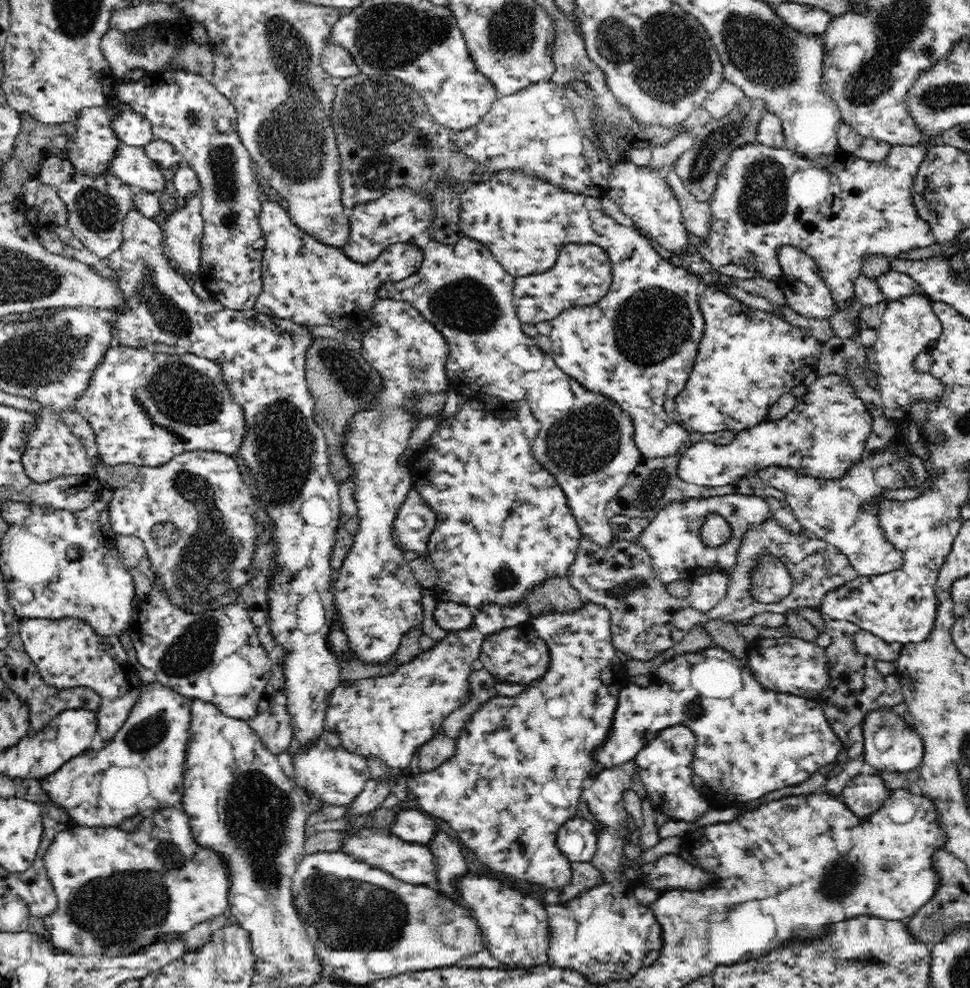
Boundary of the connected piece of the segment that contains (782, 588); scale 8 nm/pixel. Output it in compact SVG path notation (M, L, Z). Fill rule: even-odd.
M765 558L765 563L757 570L753 594L762 602L780 602L791 590L791 580L784 565L774 559Z

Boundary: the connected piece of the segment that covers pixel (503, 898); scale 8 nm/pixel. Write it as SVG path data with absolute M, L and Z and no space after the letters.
M467 874L459 884L467 906L472 908L480 929L481 946L490 951L505 971L529 971L546 965L549 926L548 915L540 901L517 890L506 888L496 880Z

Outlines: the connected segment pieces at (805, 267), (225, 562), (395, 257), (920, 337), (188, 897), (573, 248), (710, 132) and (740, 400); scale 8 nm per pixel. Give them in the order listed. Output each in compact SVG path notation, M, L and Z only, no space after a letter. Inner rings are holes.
M785 245L777 249L777 262L780 268L784 269L784 277L780 279L781 286L786 291L790 309L804 316L804 318L828 319L837 311L837 307L832 301L830 292L824 285L824 280L820 278L812 258L802 252L800 248Z
M186 450L158 466L142 465L132 481L110 494L108 509L112 532L133 534L144 541L151 567L169 590L176 606L200 612L236 600L233 592L250 578L250 554L262 528L254 519L254 499L232 455L214 450Z
M270 200L262 203L259 223L265 250L261 261L262 288L253 310L307 327L332 326L350 334L374 310L382 285L408 279L424 262L422 250L405 243L391 245L373 262L354 262L341 248L327 246L303 233L292 224L287 212Z
M919 294L894 300L887 305L882 324L876 328L877 339L874 348L879 367L879 385L881 386L883 409L885 415L895 421L895 426L897 426L902 418L903 420L908 420L910 402L914 402L914 399L930 402L939 398L940 392L944 390L944 386L940 385L936 378L933 378L928 373L917 373L913 368L914 358L924 350L929 342L940 338L943 331L941 320L933 312L931 305L932 301L930 299Z
M169 807L164 808L162 811L156 810L143 813L143 818L145 822L140 822L132 832L126 832L118 826L88 827L78 825L72 830L58 833L54 837L54 842L48 848L44 862L48 878L53 884L58 897L59 907L57 913L44 917L43 922L45 923L45 928L50 932L51 943L59 952L82 956L106 955L109 957L136 954L158 941L171 941L172 937L184 936L196 925L212 920L220 915L227 915L229 906L228 873L226 873L226 867L224 867L224 863L217 856L199 850L199 847L194 843L194 839L192 839L189 818L186 816L186 813L180 813L178 808Z
M568 244L558 258L558 266L548 274L516 277L513 280L513 302L523 323L552 320L560 312L581 309L598 302L609 294L613 284L614 267L604 248L590 244Z
M745 95L728 110L726 116L722 118L712 116L709 122L700 128L700 133L693 136L694 144L679 155L675 166L685 187L694 195L696 200L711 204L720 173L724 165L729 162L730 155L745 144L757 142L761 118L767 112L768 101L765 98Z
M709 276L702 281L699 304L705 318L705 333L699 342L694 370L685 389L675 398L680 423L702 434L744 430L766 421L778 398L803 384L803 380L816 370L820 358L820 341L808 336L804 330L786 324L779 316L755 310L730 296L729 288L738 284L736 279L719 280Z

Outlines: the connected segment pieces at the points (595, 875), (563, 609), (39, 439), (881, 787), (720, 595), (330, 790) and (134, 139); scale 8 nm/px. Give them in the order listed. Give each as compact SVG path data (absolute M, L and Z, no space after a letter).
M591 861L573 864L573 881L569 887L560 891L546 890L543 900L547 905L560 905L572 902L574 898L582 896L584 892L592 890L605 883L605 876Z
M554 579L529 592L526 605L529 618L534 620L545 614L577 613L587 604L568 579Z
M42 411L38 413L39 425L35 430L35 433L31 436L29 442L29 448L25 452L23 463L26 472L34 480L50 480L58 474L85 474L91 473L92 468L90 466L90 459L88 459L82 443L78 441L78 438L70 432L70 429L56 419L54 413Z
M863 769L861 774L850 779L839 799L858 816L866 816L876 812L890 794L891 790L886 788L882 778L869 775Z
M729 570L702 574L691 582L687 599L696 610L710 610L726 596L730 583L731 573Z
M324 741L318 742L314 750L293 760L295 779L300 787L317 794L328 805L351 804L371 780L370 769L364 757L351 754L341 747L332 748Z
M124 111L117 118L115 128L124 145L144 148L148 143L160 140L154 134L152 122L138 113Z

